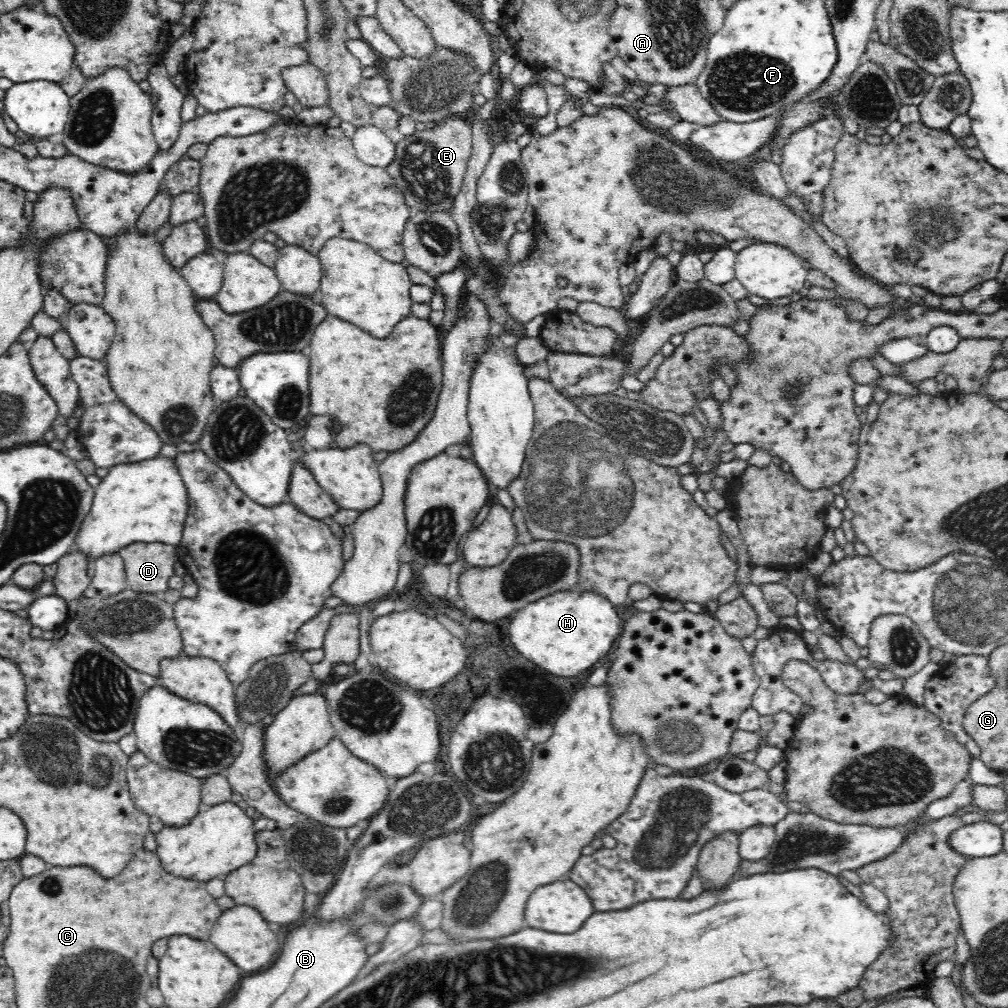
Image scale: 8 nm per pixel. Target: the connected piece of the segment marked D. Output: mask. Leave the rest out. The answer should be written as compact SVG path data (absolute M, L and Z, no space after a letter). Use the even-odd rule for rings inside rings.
M134 543L117 552L122 557L128 588L139 593L162 595L169 588L169 578L174 575L174 564L179 560L177 547L164 543Z

